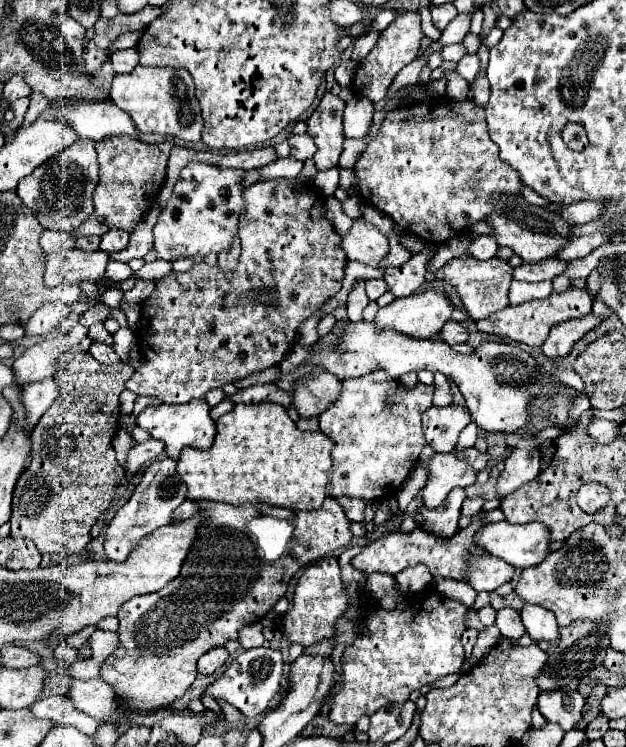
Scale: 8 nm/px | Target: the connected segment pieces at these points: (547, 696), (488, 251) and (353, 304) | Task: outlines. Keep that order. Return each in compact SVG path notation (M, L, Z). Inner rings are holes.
M554 691L538 695L538 709L546 721L558 723L564 731L574 729L582 719L584 697L578 691Z
M478 235L468 245L468 255L474 259L490 259L496 255L498 245L488 235Z
M358 281L356 287L348 295L348 319L350 321L362 321L362 311L370 303L370 299L364 293L364 281Z

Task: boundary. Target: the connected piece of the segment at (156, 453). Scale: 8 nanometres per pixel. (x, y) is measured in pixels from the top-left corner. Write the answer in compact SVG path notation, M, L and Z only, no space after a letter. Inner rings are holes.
M148 439L146 443L132 447L132 451L128 453L128 463L126 463L128 473L134 475L144 463L158 459L164 451L166 451L166 445L162 445L162 441L156 441L156 439Z

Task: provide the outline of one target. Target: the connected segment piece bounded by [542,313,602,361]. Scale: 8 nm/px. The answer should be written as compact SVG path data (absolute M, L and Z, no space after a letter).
M588 313L586 317L580 317L580 319L570 319L570 321L564 321L562 325L556 325L552 331L550 331L550 337L548 341L542 345L542 351L552 357L552 359L562 359L570 353L572 345L584 337L584 333L588 333L590 329L598 327L602 321L602 317L594 315L594 313Z

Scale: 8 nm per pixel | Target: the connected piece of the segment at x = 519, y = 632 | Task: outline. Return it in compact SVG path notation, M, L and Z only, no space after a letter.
M510 607L498 611L498 615L496 615L496 627L500 629L502 637L512 639L512 641L520 639L520 637L526 633L526 631L522 629L522 621L520 621L520 617L518 617L518 611L516 611L516 609L510 609Z

